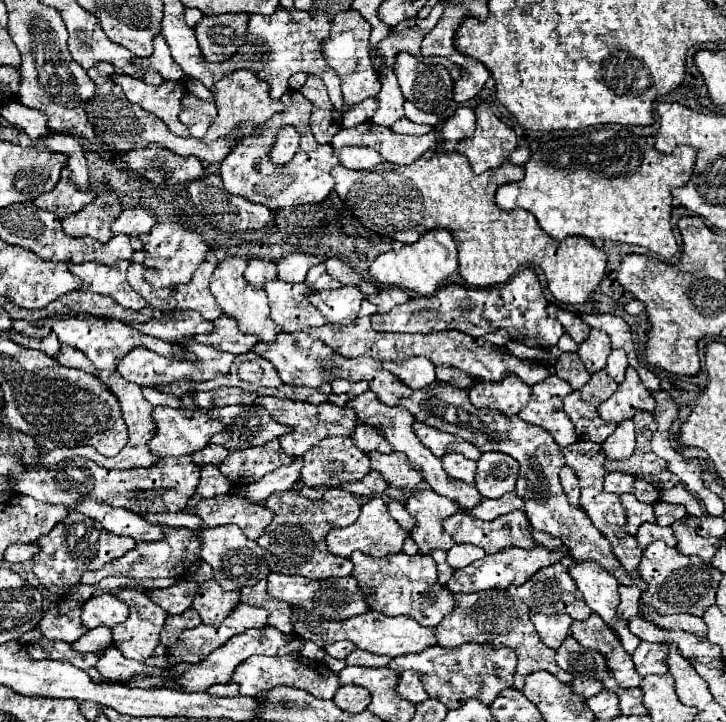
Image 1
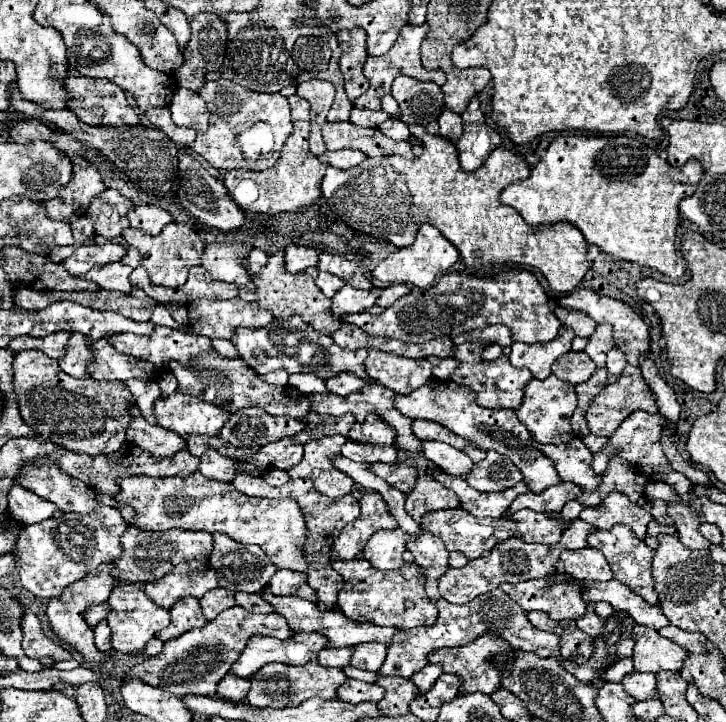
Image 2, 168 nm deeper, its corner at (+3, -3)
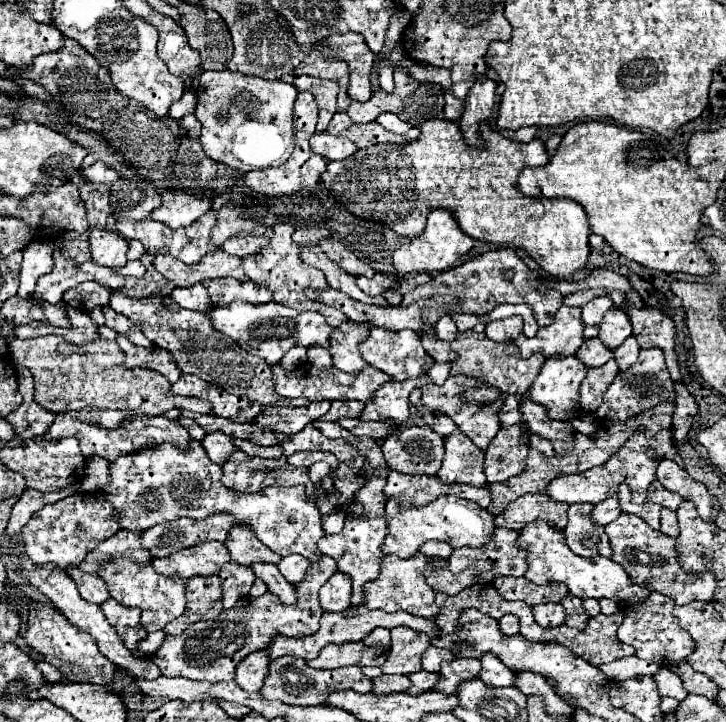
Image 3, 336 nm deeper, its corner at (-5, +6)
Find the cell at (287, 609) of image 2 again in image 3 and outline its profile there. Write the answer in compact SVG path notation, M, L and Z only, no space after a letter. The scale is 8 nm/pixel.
M255 563L251 569L253 569L253 573L255 573L261 581L265 581L265 585L269 587L269 591L271 591L275 597L279 597L281 603L285 603L285 605L289 605L289 603L295 605L295 603L297 603L295 585L291 585L291 583L285 581L285 577L279 573L277 565Z

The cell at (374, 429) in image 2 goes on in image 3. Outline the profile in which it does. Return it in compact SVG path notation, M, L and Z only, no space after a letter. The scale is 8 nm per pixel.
M427 374L409 379L409 381L391 381L383 385L379 391L375 391L373 401L365 405L359 419L363 421L397 421L399 425L407 423L409 419L409 393L415 387L422 387L430 383Z

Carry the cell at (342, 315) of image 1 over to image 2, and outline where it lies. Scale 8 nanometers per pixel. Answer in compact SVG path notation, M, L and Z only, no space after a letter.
M343 286L331 300L333 302L331 310L335 316L365 312L375 304L375 300L377 300L377 290L359 290L353 286Z

